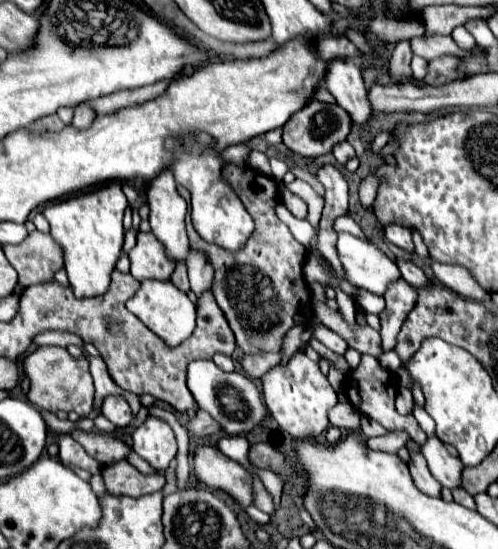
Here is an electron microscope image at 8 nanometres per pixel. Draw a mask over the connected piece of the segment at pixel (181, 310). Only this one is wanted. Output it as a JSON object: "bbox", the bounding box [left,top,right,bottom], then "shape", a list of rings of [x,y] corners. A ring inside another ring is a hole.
{"bbox":[126,279,196,345],"shape":[[[146,279],[140,283],[140,289],[136,295],[126,303],[126,307],[158,337],[162,337],[168,345],[178,345],[184,341],[184,337],[190,337],[196,325],[196,307],[188,299],[184,291],[180,291],[170,279],[158,281],[158,279]]]}

